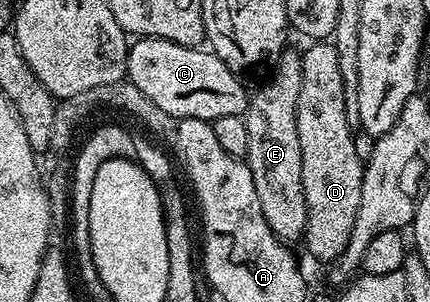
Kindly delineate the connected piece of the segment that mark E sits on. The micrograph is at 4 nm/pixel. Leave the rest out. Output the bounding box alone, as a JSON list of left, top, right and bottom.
[243,47,307,243]

